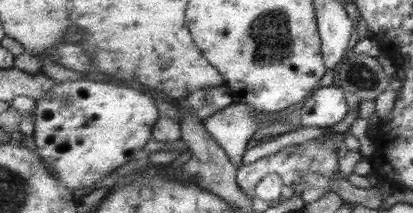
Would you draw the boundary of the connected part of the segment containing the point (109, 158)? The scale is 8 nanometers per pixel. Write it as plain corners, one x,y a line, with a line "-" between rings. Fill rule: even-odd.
66,80
56,84
46,97
40,99
34,130
37,151
50,170
71,190
86,188
90,191
119,166
141,156
146,144
153,138
154,124
159,120
155,99
144,94
142,88
129,84

